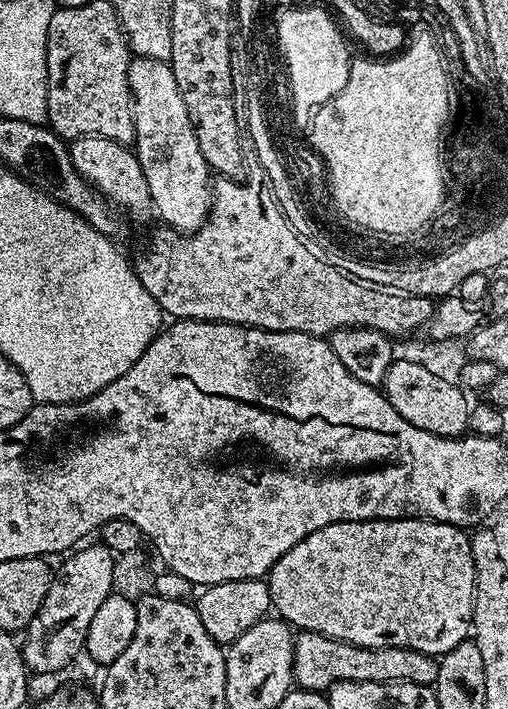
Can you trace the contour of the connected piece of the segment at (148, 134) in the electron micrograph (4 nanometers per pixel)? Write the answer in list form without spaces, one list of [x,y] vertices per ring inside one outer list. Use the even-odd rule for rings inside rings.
[[[135,57],[128,68],[128,85],[132,96],[135,141],[134,151],[142,166],[150,190],[153,209],[167,227],[185,234],[196,232],[204,224],[212,207],[212,171],[202,155],[193,123],[186,111],[181,90],[175,81],[174,72],[168,62]]]

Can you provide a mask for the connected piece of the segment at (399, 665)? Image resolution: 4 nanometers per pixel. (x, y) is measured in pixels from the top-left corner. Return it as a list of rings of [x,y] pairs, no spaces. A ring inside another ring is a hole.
[[[297,631],[294,639],[294,666],[292,679],[297,689],[305,692],[324,692],[340,680],[358,682],[414,682],[435,685],[438,678],[439,659],[409,648],[359,648],[334,638],[326,638],[317,632]]]

